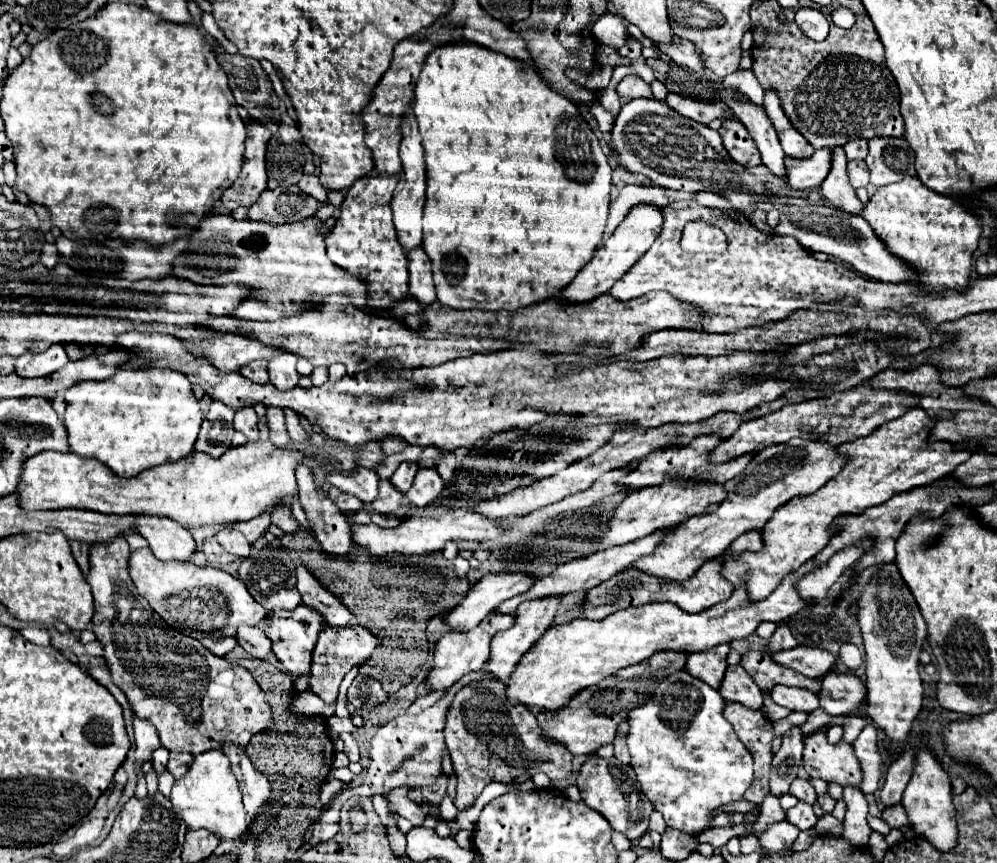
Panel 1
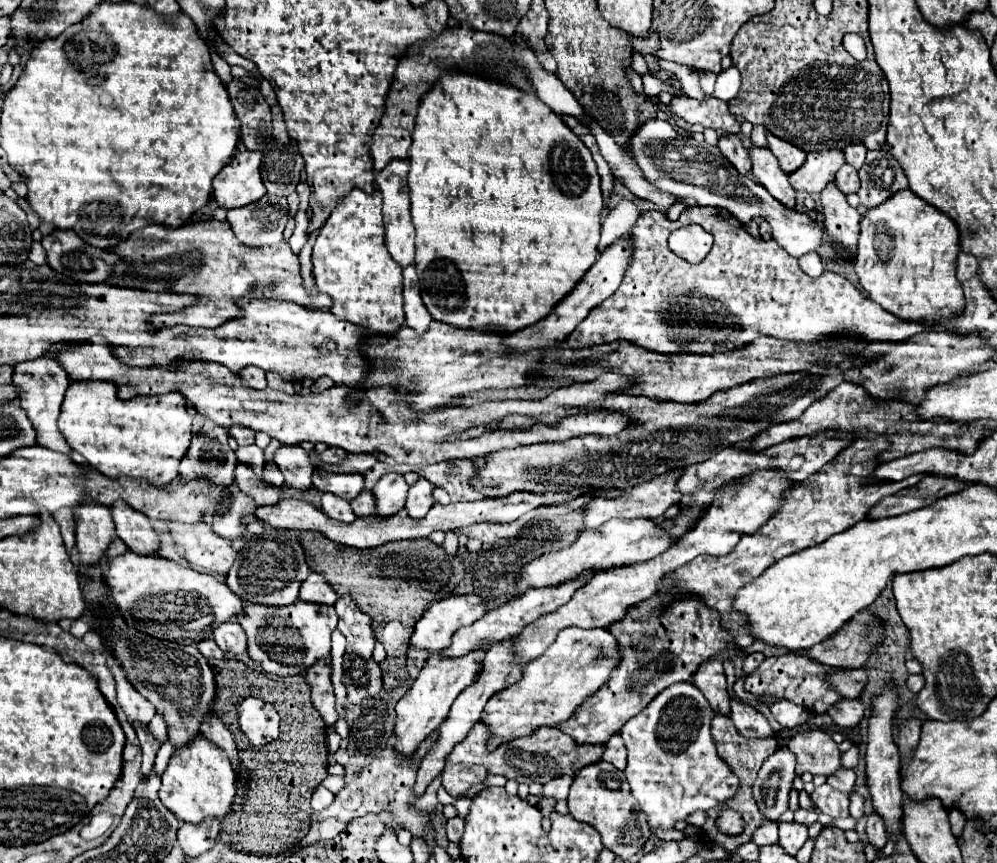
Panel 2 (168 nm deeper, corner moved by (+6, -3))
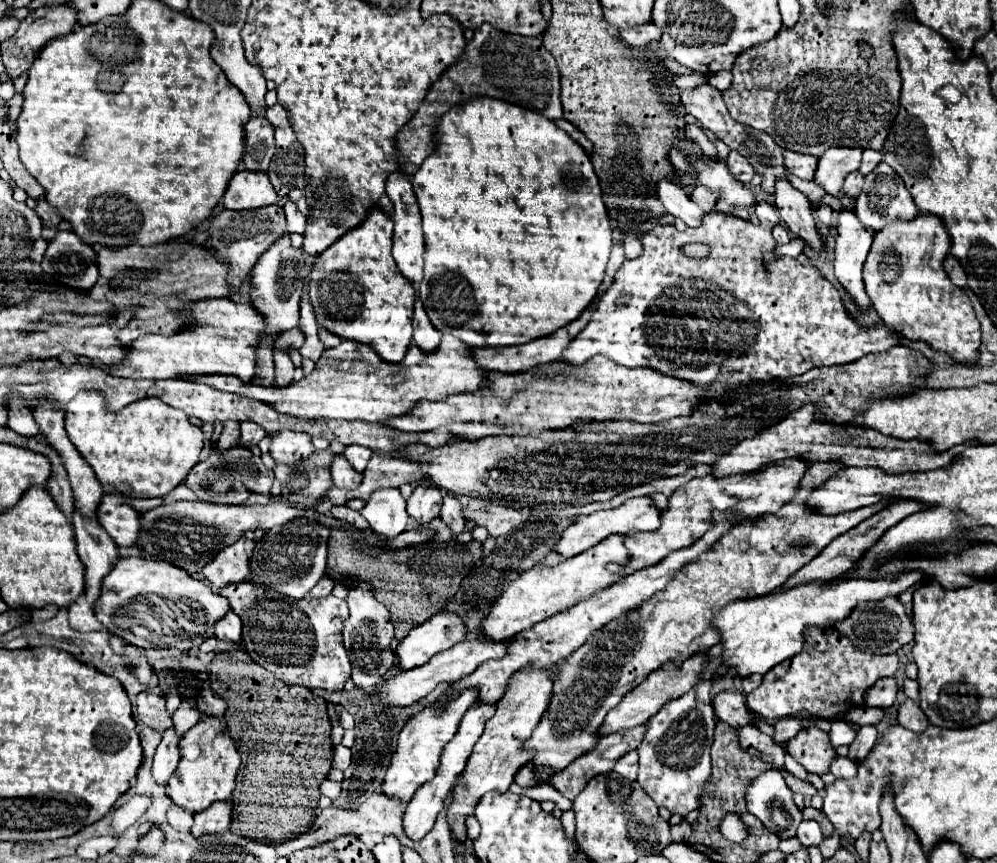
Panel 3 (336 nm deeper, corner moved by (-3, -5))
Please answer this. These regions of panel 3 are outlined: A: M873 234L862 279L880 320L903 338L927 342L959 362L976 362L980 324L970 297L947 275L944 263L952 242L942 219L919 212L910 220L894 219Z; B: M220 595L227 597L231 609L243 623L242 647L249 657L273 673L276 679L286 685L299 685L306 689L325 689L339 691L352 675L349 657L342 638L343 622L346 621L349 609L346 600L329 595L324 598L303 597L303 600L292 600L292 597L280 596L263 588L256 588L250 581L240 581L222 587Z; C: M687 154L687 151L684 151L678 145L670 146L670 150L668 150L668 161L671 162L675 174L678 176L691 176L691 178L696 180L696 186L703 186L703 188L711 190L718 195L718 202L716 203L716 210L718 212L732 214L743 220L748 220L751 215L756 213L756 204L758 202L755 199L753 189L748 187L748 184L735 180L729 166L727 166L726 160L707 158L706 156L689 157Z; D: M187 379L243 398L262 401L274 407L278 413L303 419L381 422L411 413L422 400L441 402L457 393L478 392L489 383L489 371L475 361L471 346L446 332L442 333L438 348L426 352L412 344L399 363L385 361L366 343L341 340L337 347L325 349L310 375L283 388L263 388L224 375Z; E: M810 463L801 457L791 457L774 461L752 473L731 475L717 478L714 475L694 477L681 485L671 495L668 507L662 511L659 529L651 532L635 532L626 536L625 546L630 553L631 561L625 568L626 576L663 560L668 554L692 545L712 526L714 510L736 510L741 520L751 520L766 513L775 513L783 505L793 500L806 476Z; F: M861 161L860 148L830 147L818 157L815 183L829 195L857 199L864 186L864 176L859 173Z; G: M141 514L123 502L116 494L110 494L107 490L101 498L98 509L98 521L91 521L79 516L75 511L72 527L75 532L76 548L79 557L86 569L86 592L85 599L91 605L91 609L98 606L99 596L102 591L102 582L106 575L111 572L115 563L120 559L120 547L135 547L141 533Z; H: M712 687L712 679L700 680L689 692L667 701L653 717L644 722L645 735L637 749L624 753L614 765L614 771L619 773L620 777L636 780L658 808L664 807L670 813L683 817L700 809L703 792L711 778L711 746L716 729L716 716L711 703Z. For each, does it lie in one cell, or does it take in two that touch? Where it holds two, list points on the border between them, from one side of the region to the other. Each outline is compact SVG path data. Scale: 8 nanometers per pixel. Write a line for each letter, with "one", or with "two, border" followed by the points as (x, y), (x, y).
A: one
B: one
C: one
D: one
E: one
F: two, border (858, 170), (853, 170), (844, 179), (841, 187), (842, 194)
G: two, border (98, 521), (100, 526), (119, 547)
H: two, border (636, 750), (637, 765), (636, 779)

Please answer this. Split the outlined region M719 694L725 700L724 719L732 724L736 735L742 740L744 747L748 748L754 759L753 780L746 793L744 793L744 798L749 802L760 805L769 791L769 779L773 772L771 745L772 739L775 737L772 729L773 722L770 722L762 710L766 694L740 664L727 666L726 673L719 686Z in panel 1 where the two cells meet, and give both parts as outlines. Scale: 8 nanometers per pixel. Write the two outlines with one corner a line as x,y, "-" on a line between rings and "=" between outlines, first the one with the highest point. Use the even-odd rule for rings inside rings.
740,664
727,666
719,694
725,703
740,703
753,711
763,708
766,695
=
725,703
723,713
724,719
732,724
732,727
734,727
736,731
736,735
742,740
744,747
748,748
748,751
751,752
754,759
753,780
746,793
744,793
744,798
749,802
760,805
766,797
766,794
768,794
769,779
773,772
773,750
771,746
772,739
775,737
772,729
773,722
770,722
762,709
753,711
740,703

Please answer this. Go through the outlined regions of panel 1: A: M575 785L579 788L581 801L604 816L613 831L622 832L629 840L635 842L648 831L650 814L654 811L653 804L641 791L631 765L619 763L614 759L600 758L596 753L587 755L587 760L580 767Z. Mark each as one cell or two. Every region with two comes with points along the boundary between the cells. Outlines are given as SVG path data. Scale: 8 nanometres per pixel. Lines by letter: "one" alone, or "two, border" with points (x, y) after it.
A: one

